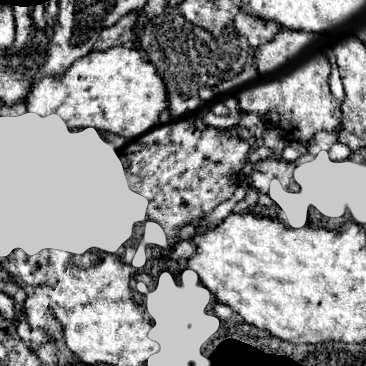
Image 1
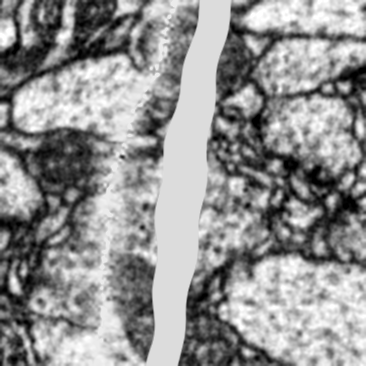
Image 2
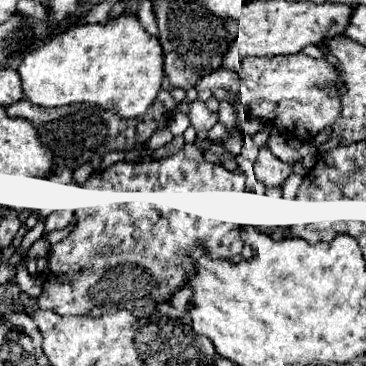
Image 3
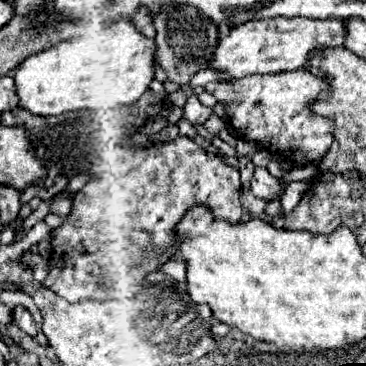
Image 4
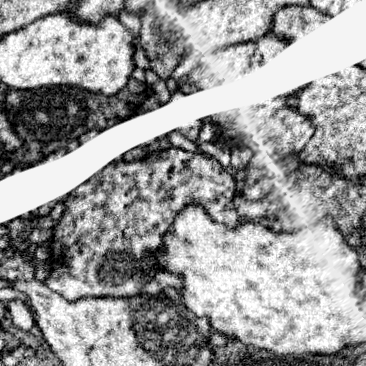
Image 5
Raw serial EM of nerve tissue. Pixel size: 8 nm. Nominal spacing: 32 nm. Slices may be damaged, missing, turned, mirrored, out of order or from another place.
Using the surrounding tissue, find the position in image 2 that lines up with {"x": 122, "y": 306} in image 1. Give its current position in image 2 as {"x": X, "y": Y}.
{"x": 119, "y": 346}

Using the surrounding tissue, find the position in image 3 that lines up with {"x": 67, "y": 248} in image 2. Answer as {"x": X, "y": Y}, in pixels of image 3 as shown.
{"x": 75, "y": 241}

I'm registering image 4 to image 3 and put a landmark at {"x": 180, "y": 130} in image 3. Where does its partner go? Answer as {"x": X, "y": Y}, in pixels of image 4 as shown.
{"x": 176, "y": 119}

